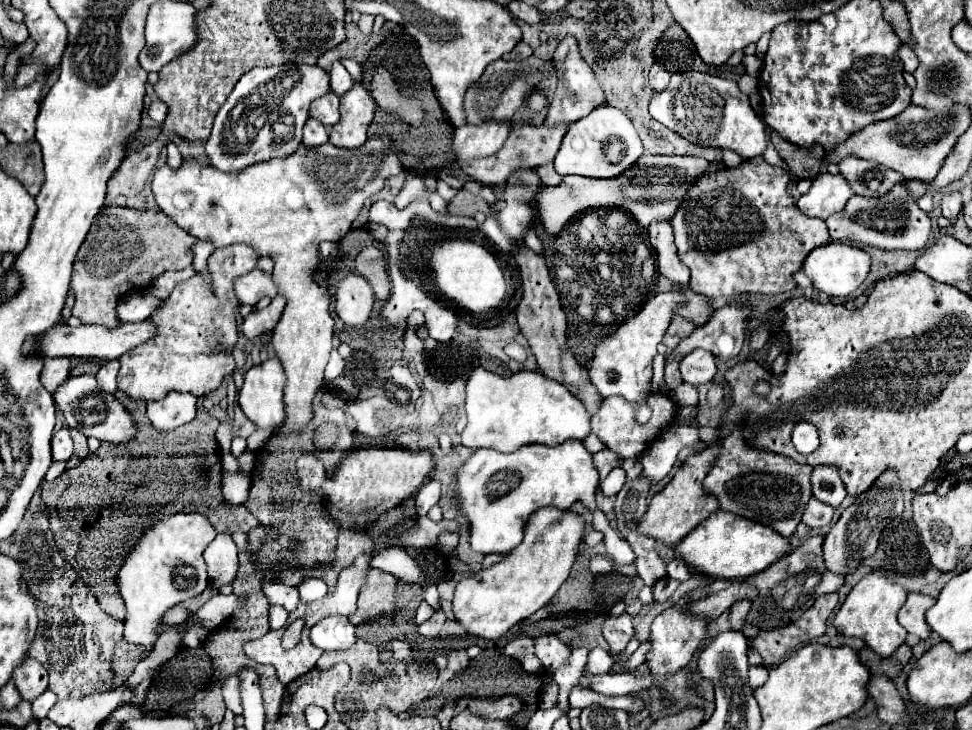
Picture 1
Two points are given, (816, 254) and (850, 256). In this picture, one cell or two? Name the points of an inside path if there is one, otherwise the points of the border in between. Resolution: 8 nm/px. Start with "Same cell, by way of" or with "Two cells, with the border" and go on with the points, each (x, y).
Same cell, by way of (833, 256)

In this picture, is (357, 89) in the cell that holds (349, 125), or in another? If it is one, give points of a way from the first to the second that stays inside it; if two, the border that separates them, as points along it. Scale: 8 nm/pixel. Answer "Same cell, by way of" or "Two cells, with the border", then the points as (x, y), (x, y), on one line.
Same cell, by way of (355, 107)

